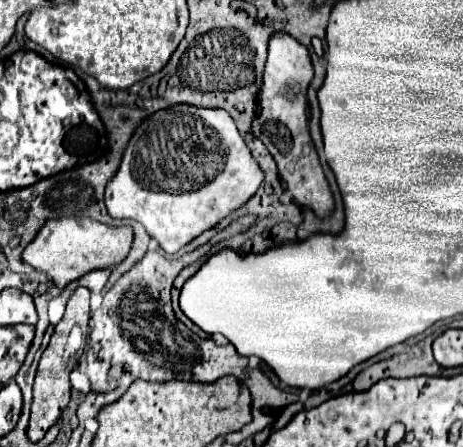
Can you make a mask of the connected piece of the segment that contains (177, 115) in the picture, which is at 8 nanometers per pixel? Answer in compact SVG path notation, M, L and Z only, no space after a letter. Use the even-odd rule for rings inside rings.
M177 104L173 108L155 112L149 120L145 120L137 128L137 132L133 134L133 138L125 150L125 156L123 156L123 162L121 162L117 174L107 184L105 204L107 204L111 218L141 222L145 226L145 230L149 232L149 236L155 238L167 254L175 254L185 244L189 244L191 240L201 236L203 232L215 228L231 212L239 210L251 196L255 196L261 182L263 182L263 172L261 172L259 164L255 162L255 158L251 156L249 148L245 146L241 134L237 132L235 122L231 120L231 116L225 110L205 110L205 108L195 108L195 106L187 106L187 104ZM197 140L209 140L209 150L207 148L201 150L203 146L197 144ZM183 156L197 162L195 174L191 172L191 176L187 176L181 172L181 168L185 164ZM165 180L169 182L167 186L163 186Z

